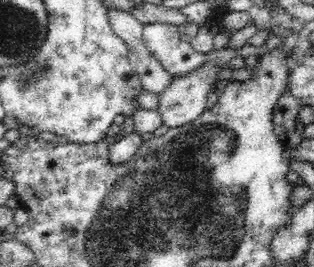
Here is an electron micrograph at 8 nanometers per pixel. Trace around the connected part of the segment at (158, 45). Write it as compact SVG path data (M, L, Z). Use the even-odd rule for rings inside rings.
M143 24L142 41L144 41L144 45L148 47L148 51L152 53L152 56L160 61L160 65L164 67L164 70L172 75L172 78L184 76L188 72L198 68L198 66L202 66L202 64L222 64L226 66L228 60L234 57L241 56L246 58L250 55L257 55L260 58L264 53L268 52L264 47L252 46L248 43L242 46L242 48L238 48L238 50L232 50L232 48L228 46L221 49L213 48L208 53L196 52L190 44L184 43L178 31L178 27L178 25L174 24Z

